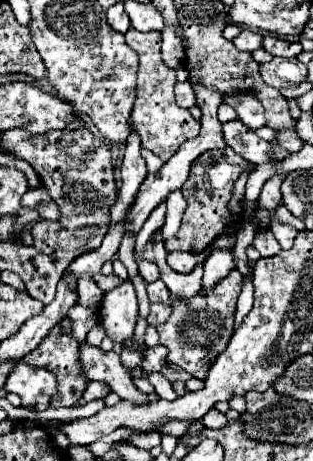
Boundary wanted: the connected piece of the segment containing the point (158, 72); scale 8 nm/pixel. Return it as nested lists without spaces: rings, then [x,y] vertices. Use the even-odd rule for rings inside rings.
[[[130,28],[126,32],[126,44],[134,48],[140,54],[140,68],[138,68],[138,80],[136,80],[136,104],[134,112],[130,116],[130,126],[136,130],[142,138],[142,146],[146,150],[152,150],[158,154],[164,162],[180,148],[182,142],[198,136],[200,122],[192,118],[192,114],[184,108],[180,108],[174,102],[174,82],[176,82],[176,70],[168,68],[162,62],[160,56],[160,32],[138,32]]]

